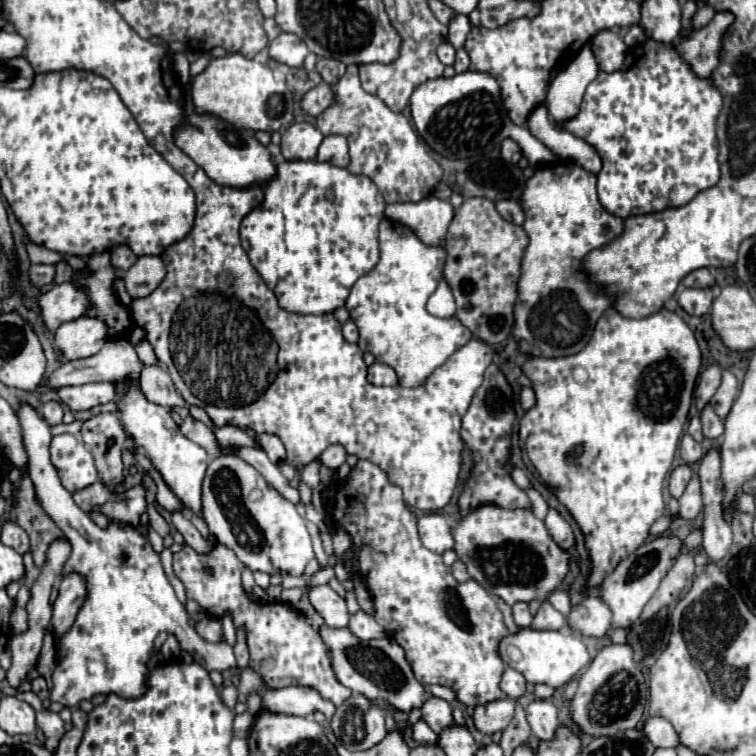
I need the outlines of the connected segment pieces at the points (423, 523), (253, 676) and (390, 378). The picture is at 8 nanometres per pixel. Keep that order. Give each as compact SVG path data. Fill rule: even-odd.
M427 513L419 519L419 535L427 549L433 553L443 553L453 549L455 541L451 535L451 525L441 513Z
M245 669L241 673L241 677L239 677L239 691L243 695L249 695L251 691L263 691L263 689L265 689L265 683L253 669Z
M373 363L371 367L369 367L369 375L367 375L367 379L369 379L369 383L373 383L373 385L397 385L397 375L395 375L395 371L389 367L389 365L385 365L385 363Z

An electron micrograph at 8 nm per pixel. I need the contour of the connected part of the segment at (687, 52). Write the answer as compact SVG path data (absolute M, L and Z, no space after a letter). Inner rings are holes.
M719 11L709 25L691 33L687 39L677 41L677 51L699 77L709 77L719 65L719 47L733 21L735 15L729 11Z

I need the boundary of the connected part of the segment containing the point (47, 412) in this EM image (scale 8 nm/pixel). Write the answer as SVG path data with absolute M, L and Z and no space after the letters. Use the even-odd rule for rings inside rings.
M55 399L43 403L41 407L41 413L43 413L43 419L49 423L49 425L59 425L61 419L63 419L63 405Z

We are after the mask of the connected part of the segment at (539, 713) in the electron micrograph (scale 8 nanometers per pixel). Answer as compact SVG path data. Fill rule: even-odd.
M535 699L529 703L525 713L527 713L527 721L533 729L533 735L537 739L547 741L555 735L555 729L559 725L559 711L551 701Z

